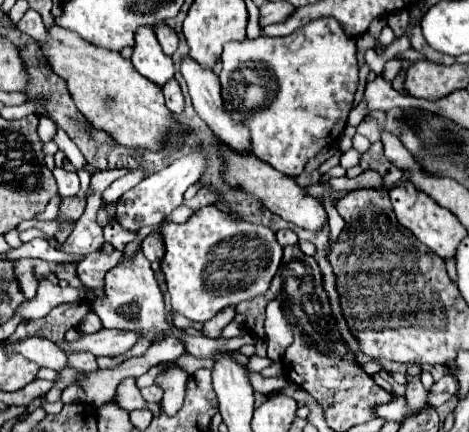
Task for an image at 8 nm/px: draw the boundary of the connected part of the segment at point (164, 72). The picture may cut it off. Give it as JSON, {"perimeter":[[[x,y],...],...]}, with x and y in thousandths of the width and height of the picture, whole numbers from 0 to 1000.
{"perimeter":[[[299,60],[290,69],[277,139],[303,176],[311,176],[337,199],[350,199],[350,190],[371,176],[371,144],[358,125],[350,125],[320,60]]]}

